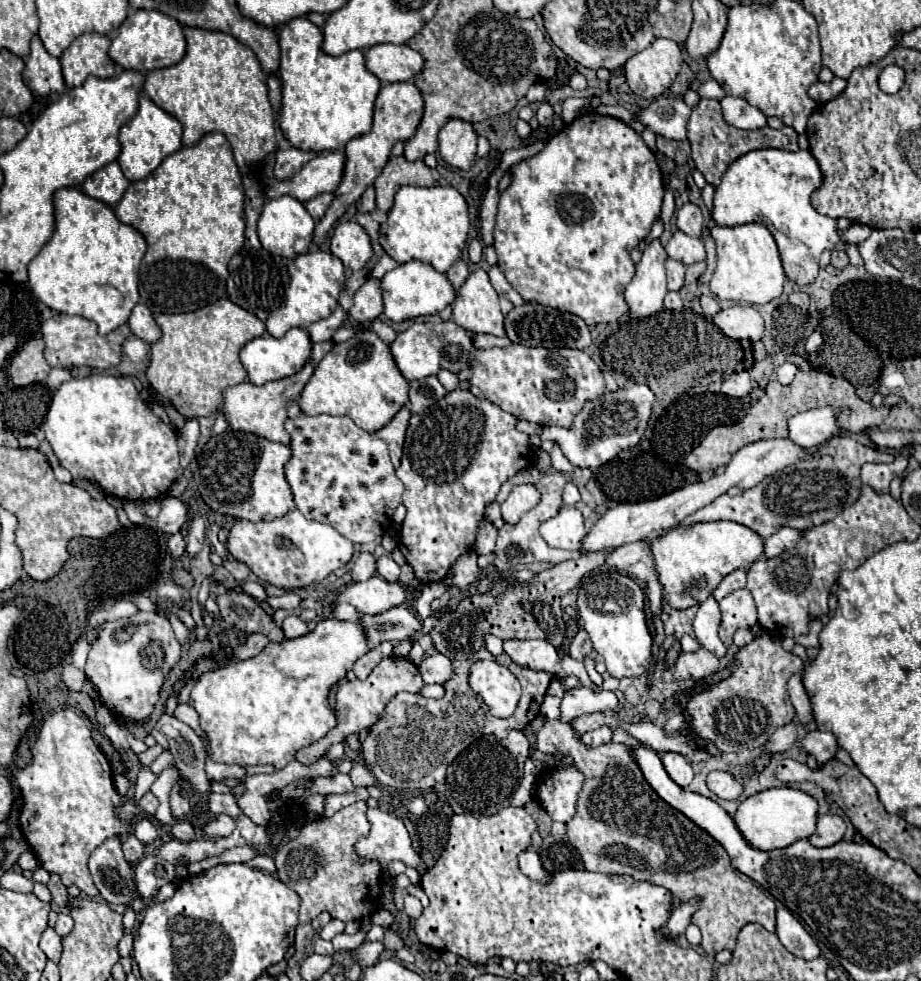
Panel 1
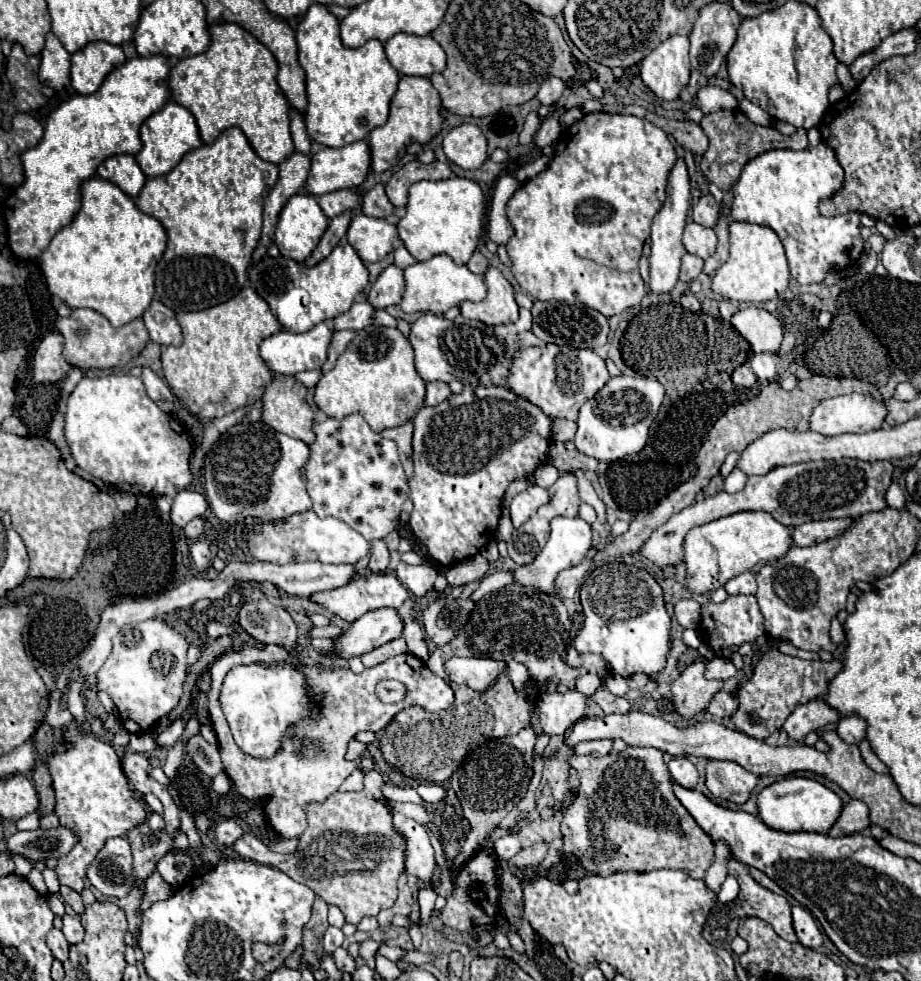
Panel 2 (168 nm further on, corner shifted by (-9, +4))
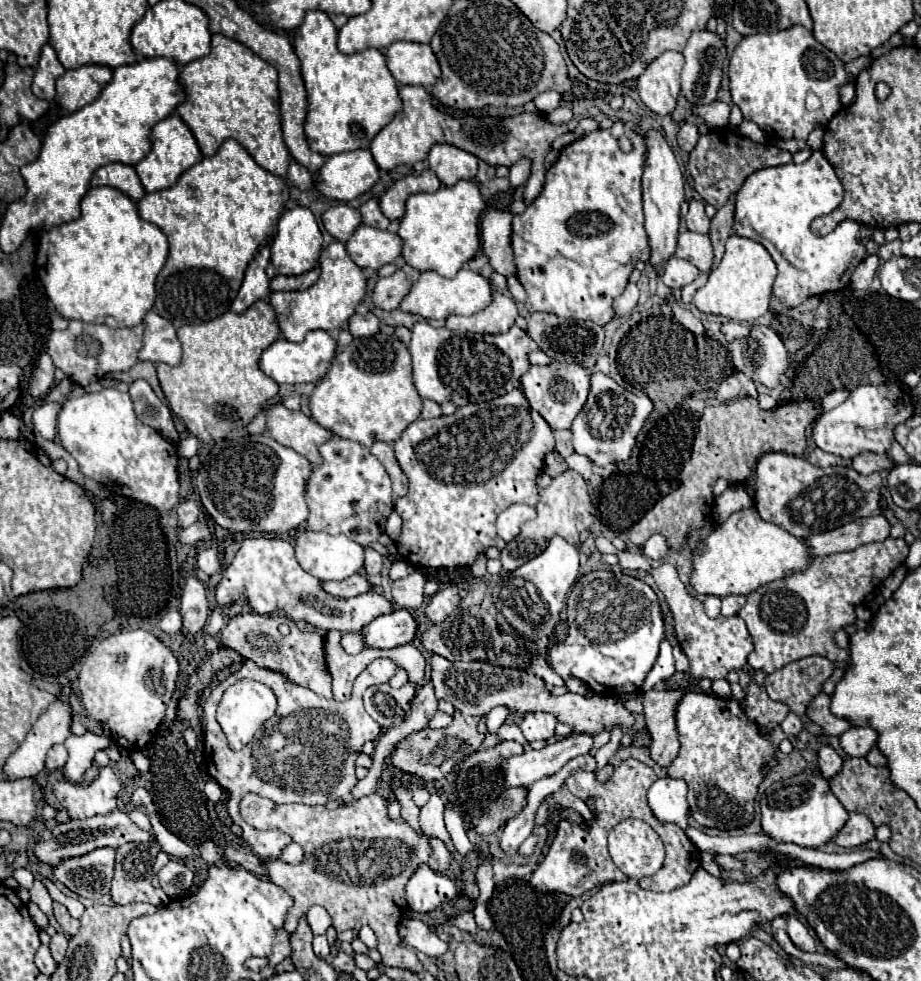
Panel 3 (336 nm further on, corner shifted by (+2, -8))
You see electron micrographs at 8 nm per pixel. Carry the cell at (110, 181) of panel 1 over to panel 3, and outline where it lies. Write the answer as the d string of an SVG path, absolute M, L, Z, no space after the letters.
M121 162L101 166L93 175L90 185L93 188L98 186L117 188L125 196L129 196L133 202L141 200L143 194L145 194L135 168L133 166L127 166L127 164L121 164Z

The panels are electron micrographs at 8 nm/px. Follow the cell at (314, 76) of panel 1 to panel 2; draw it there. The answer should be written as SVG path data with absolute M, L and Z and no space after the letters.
M312 4L304 20L296 28L298 42L298 62L306 70L306 92L308 92L308 108L306 108L306 128L314 142L340 148L358 140L368 138L372 128L382 126L388 120L390 100L398 86L398 72L386 58L384 46L380 40L368 40L362 48L346 48L340 40L340 22L324 4Z

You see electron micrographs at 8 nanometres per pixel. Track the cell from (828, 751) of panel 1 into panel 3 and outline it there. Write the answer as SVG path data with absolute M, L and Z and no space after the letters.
M849 728L839 736L839 744L847 756L867 756L867 752L875 746L877 732L873 728Z

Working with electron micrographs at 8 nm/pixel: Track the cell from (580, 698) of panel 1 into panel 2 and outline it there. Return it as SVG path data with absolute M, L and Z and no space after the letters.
M570 690L566 694L548 694L542 692L536 700L540 726L548 736L562 736L566 730L584 718L586 712L586 696Z

